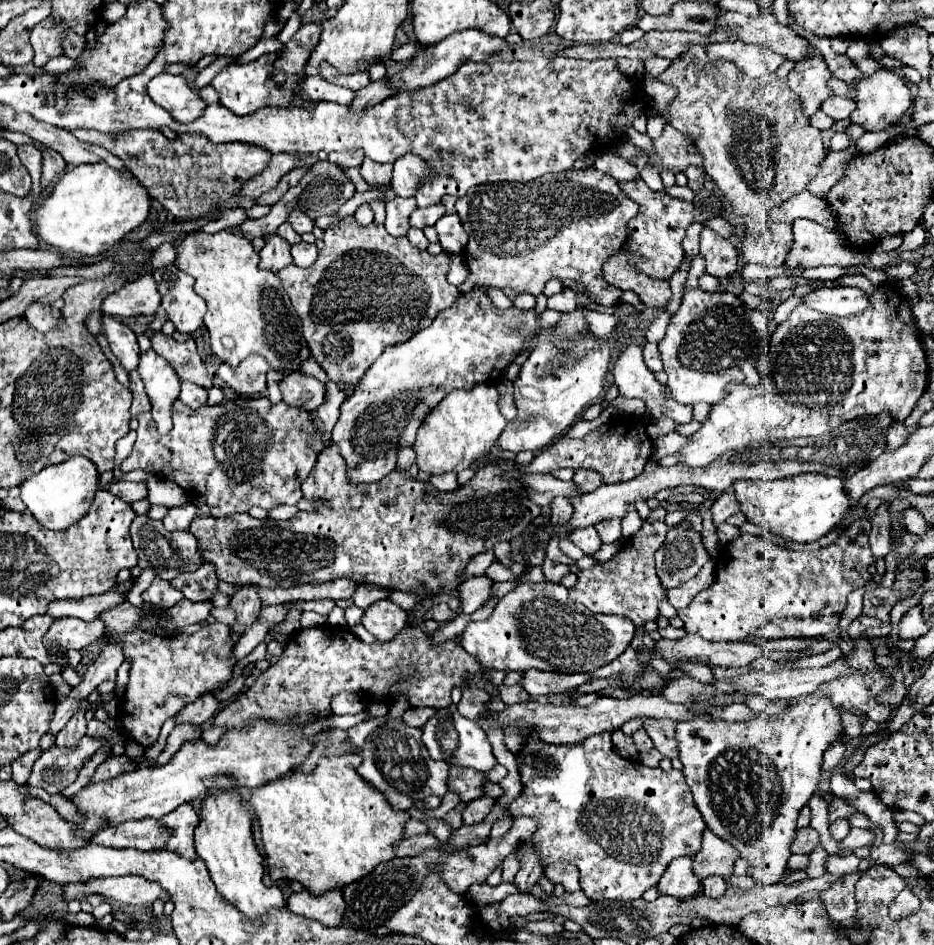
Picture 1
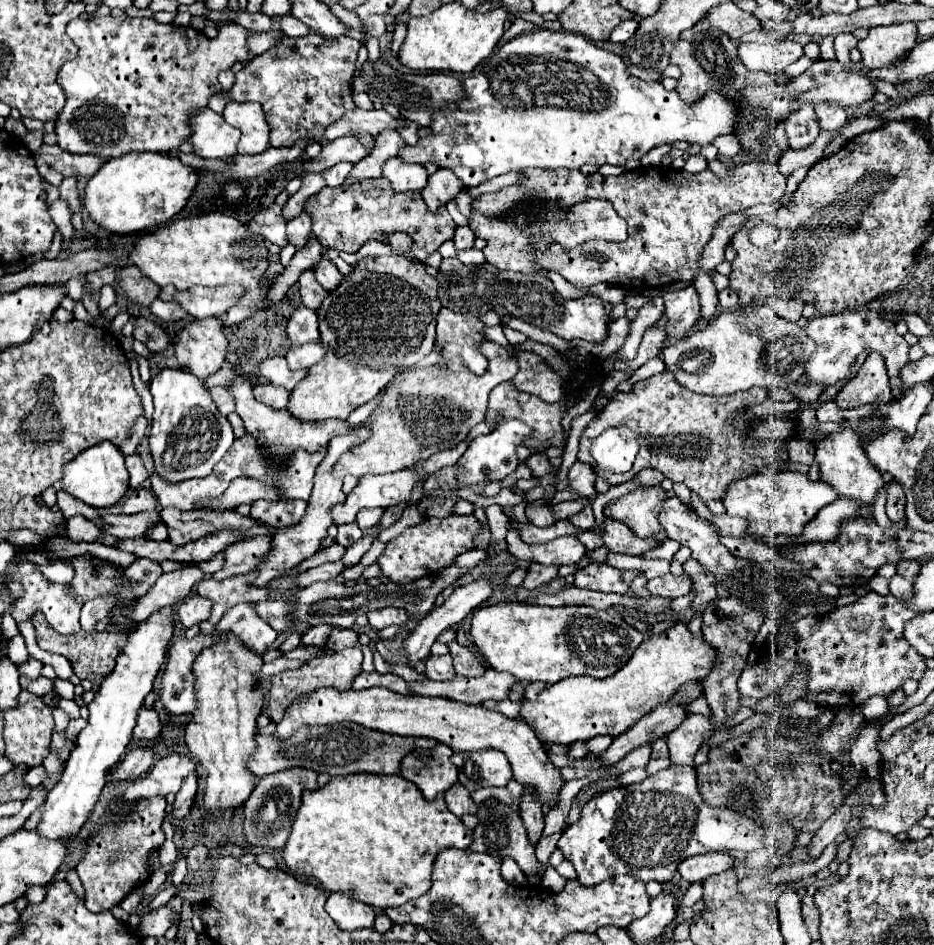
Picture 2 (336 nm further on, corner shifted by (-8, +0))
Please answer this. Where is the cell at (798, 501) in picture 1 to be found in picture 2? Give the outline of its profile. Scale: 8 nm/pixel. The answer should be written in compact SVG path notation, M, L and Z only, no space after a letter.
M756 472L744 480L736 480L728 486L728 492L722 500L726 514L740 516L748 522L746 532L754 536L770 534L788 534L796 536L802 528L818 514L820 508L836 500L836 492L826 482L810 482L802 472Z

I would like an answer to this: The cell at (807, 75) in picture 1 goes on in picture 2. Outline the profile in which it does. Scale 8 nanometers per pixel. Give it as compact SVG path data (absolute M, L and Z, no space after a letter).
M802 106L798 114L792 114L786 118L784 126L786 126L786 136L792 150L802 150L812 146L820 134L814 106Z

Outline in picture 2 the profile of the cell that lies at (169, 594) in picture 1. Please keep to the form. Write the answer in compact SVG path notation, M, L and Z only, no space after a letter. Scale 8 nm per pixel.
M194 594L190 598L186 598L182 602L182 606L178 608L178 620L182 622L182 626L192 626L192 624L200 624L204 620L210 618L210 608L212 608L212 602Z

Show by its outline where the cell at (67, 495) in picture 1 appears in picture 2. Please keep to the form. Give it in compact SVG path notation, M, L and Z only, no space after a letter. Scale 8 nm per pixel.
M100 442L98 446L84 450L70 464L64 466L62 482L64 482L64 490L74 498L80 498L92 508L106 508L122 500L122 496L130 488L128 478L130 476L124 466L124 454L120 452L120 448L110 442Z

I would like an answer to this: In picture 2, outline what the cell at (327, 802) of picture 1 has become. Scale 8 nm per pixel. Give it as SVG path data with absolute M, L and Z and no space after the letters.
M352 774L352 776L336 776L332 778L324 788L314 790L314 792L304 792L302 796L302 806L296 814L296 820L292 824L292 834L284 846L284 860L288 864L288 868L294 874L306 874L316 878L318 882L322 882L322 888L328 892L352 892L356 900L370 904L374 908L398 908L402 904L406 904L412 898L418 898L422 894L426 894L426 890L430 888L430 874L432 874L432 864L434 858L438 854L438 850L444 848L468 848L472 844L472 830L468 826L462 824L462 820L454 814L450 814L450 810L446 808L444 802L444 794L438 794L434 800L424 800L422 792L406 778L402 776L374 776L374 774Z

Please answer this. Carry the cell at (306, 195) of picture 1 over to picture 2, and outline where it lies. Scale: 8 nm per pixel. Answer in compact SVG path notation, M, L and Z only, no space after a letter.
M300 214L298 218L290 220L286 224L286 234L288 234L288 242L296 248L296 250L304 250L312 232L310 232L310 216L308 214Z

